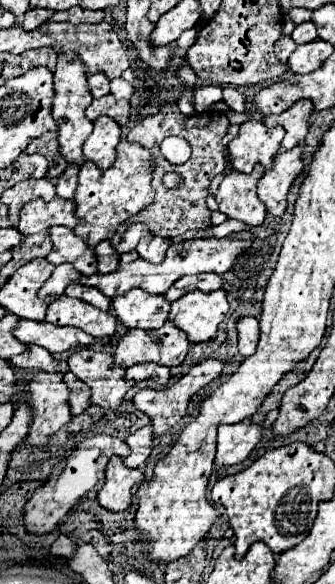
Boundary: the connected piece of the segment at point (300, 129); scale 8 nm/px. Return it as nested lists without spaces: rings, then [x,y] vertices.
[[[301,99],[289,109],[285,109],[283,113],[265,117],[263,123],[269,127],[281,125],[285,129],[285,139],[281,141],[281,149],[293,149],[307,135],[307,121],[309,121],[311,111],[313,111],[313,103],[309,99]]]

